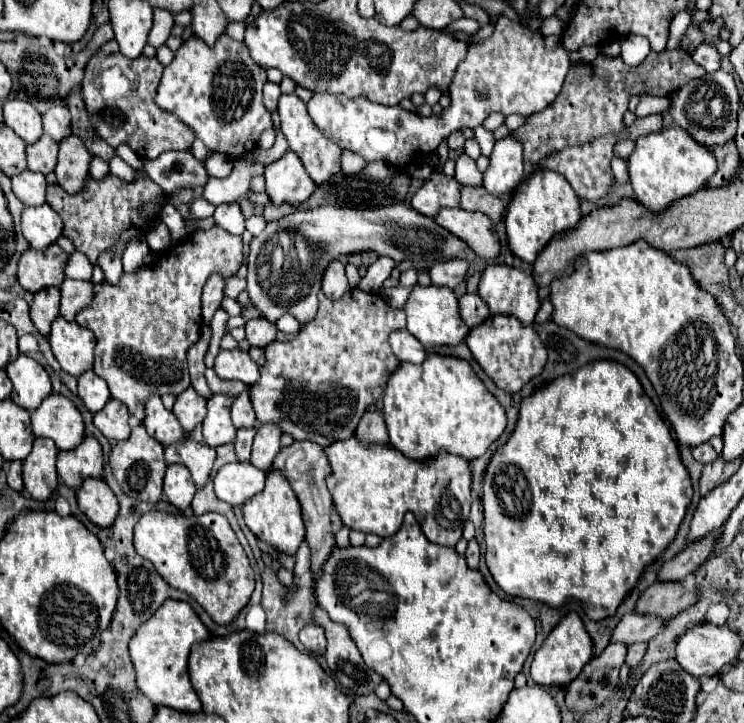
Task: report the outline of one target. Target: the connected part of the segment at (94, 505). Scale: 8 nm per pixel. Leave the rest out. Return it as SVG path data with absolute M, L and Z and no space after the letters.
M85 478L83 486L77 490L77 504L79 510L97 526L111 526L119 504L111 488L101 478Z

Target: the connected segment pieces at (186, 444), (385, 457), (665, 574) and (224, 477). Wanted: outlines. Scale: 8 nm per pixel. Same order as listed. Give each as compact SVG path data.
M191 436L183 438L183 442L165 446L165 462L187 466L197 488L205 486L209 472L213 468L213 460L215 460L215 450L207 444L203 446L201 442L193 440Z
M355 434L347 440L333 442L325 448L331 476L327 476L327 486L331 490L333 506L341 516L343 524L357 532L375 532L381 538L393 536L403 522L405 512L413 512L425 536L443 546L455 546L461 538L463 522L469 518L471 508L471 470L465 458L453 454L439 454L439 458L431 458L431 462L409 462L403 458L399 450L391 444L363 444Z
M715 536L701 538L699 542L683 548L675 558L665 562L657 572L657 582L681 582L687 574L695 572L713 552Z
M235 462L221 466L213 480L215 494L219 500L231 506L243 506L245 500L263 490L265 474L265 470L251 466L251 462Z

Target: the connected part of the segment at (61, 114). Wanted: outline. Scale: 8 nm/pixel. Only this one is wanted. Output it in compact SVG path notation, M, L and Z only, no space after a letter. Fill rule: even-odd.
M57 104L51 106L45 114L43 114L43 130L45 134L49 134L55 142L61 142L63 138L67 138L71 134L71 116L67 106Z

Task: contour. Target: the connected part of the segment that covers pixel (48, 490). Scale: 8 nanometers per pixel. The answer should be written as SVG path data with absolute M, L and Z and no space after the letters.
M35 438L31 454L23 460L25 492L33 500L47 500L57 488L55 458L59 450L49 438Z

